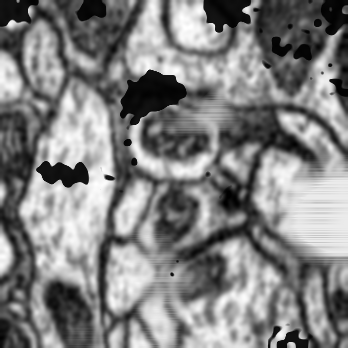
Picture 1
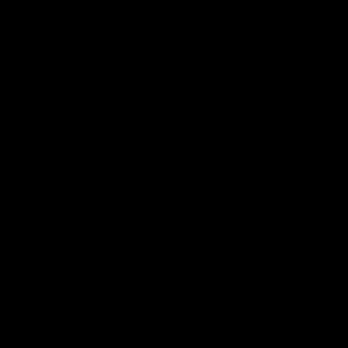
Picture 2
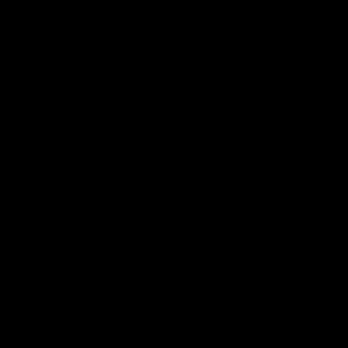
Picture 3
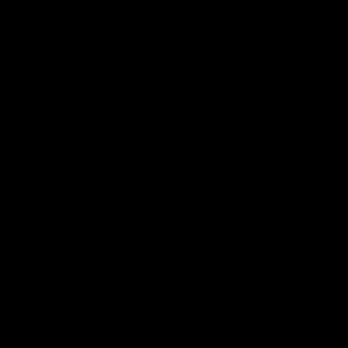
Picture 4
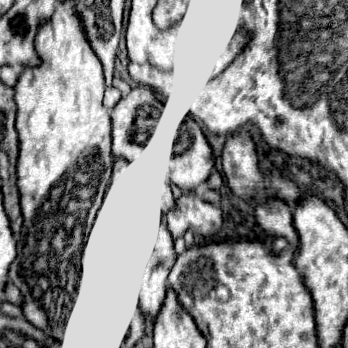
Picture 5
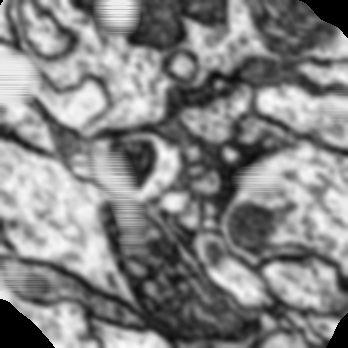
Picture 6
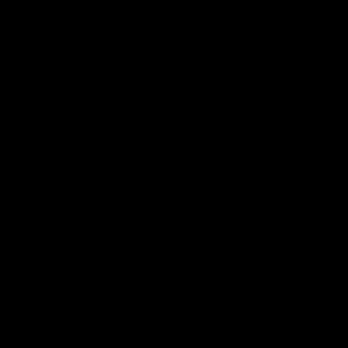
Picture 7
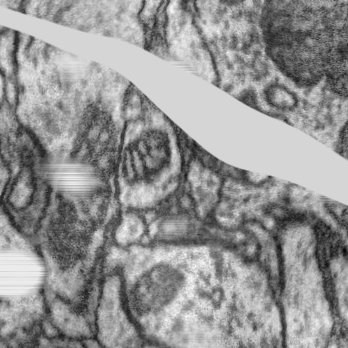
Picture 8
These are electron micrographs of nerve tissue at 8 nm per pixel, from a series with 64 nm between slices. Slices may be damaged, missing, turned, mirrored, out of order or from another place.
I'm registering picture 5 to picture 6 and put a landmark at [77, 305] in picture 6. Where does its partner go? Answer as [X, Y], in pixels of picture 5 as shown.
[0, 165]

